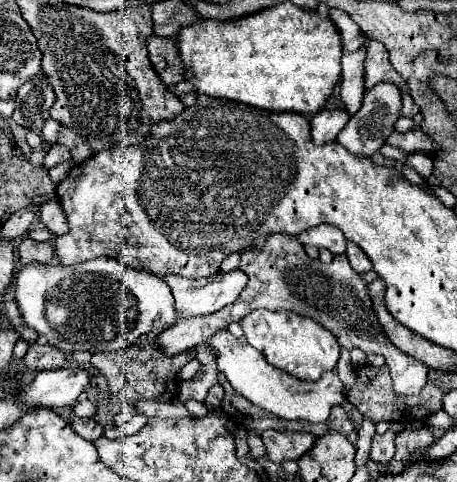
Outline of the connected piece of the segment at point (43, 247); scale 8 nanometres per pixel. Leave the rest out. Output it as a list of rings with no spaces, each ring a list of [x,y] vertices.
[[[25,237],[19,247],[17,247],[17,255],[21,259],[21,263],[25,265],[27,261],[43,261],[43,263],[51,263],[53,259],[53,247],[49,241],[35,241]]]

